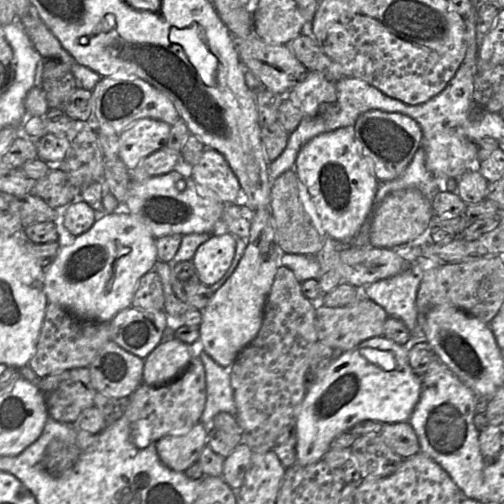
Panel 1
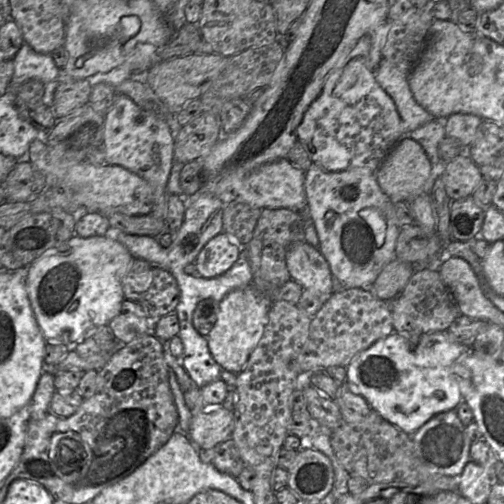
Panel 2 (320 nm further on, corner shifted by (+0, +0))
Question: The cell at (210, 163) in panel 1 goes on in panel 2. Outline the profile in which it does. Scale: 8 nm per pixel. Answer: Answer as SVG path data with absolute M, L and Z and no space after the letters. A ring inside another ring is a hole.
M281 158L263 164L249 174L241 182L236 198L260 209L288 208L307 215L304 181L305 172L290 162L289 159Z

